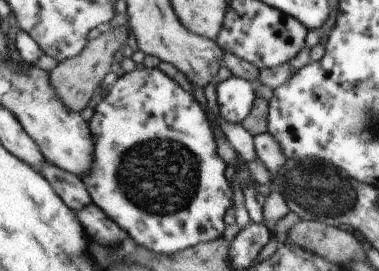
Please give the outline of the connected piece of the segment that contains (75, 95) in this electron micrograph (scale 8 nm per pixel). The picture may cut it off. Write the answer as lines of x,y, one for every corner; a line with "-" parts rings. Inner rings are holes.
111,28
100,29
100,34
96,38
87,39
87,46
73,58
65,58
56,63
54,69
51,71
51,84
57,90
59,98
75,112
81,112
87,108
87,102
93,94
93,88
99,84
99,80
107,74
109,66
111,66
111,56
117,50
117,41
123,40
121,36
117,38
116,28
111,32

